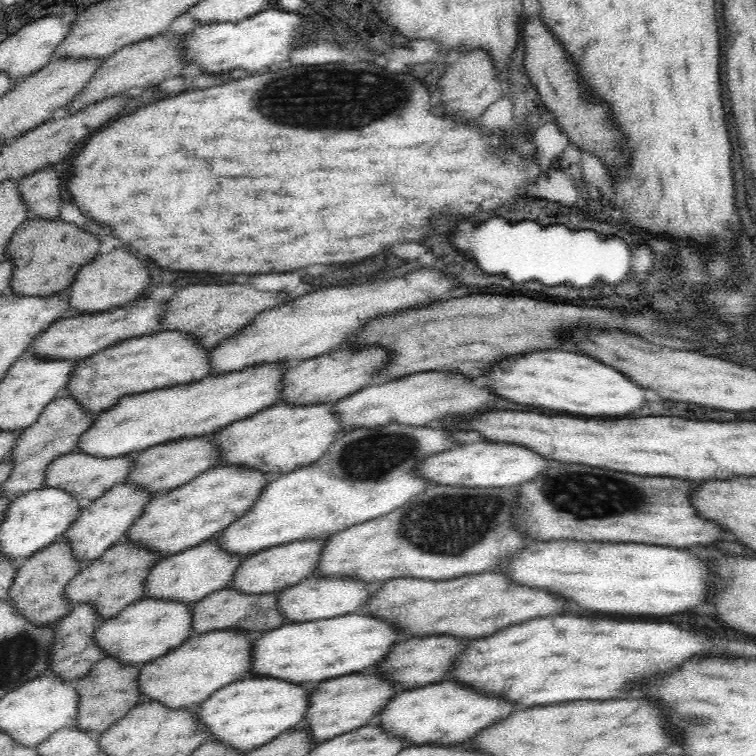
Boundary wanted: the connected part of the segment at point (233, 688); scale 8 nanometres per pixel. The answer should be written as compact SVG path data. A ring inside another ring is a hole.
M270 675L250 676L216 690L197 706L200 721L208 725L212 738L248 753L290 729L301 726L310 704L310 688Z

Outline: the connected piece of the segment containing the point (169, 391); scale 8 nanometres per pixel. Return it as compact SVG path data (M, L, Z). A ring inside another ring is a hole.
M288 361L261 362L231 373L211 373L200 381L134 394L122 398L112 409L99 414L92 426L79 438L76 450L96 457L114 458L138 454L152 446L186 437L210 435L233 422L253 416L279 401L286 391L285 377L292 364Z

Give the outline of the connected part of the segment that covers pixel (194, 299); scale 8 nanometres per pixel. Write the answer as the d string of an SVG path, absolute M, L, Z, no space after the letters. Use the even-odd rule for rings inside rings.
M192 284L178 290L166 302L166 312L162 318L163 330L180 330L200 339L204 347L211 349L220 346L220 342L236 336L240 330L252 324L252 320L264 312L286 304L286 294L272 294L258 290L254 284L230 284L230 286L214 286L214 284Z

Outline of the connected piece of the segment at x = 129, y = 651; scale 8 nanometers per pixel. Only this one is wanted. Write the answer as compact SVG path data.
M144 596L128 605L120 614L100 623L96 630L96 641L107 655L133 666L142 666L178 648L195 634L192 632L192 605L174 599Z

